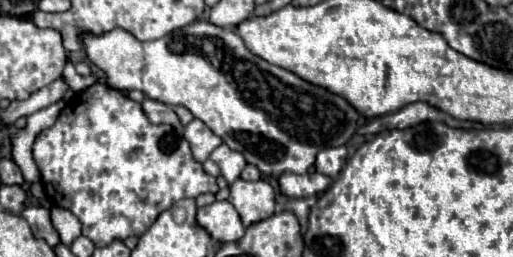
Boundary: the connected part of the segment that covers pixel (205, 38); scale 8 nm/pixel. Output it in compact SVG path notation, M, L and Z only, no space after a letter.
M196 20L152 42L140 42L130 32L116 28L102 36L84 36L84 50L88 58L104 70L108 86L116 90L140 90L146 98L168 106L188 108L194 118L200 118L224 140L224 144L242 152L248 164L254 164L268 176L280 176L282 172L306 172L322 148L344 146L356 132L358 112L346 98L254 56L234 28L220 28L212 22Z

